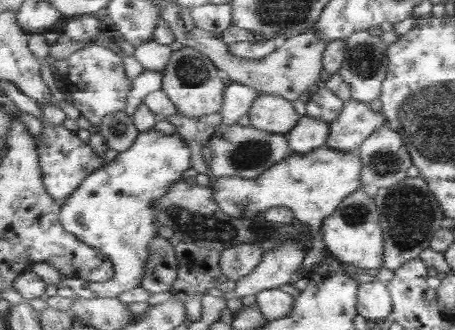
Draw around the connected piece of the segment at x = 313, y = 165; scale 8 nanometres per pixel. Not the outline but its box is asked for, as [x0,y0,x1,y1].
[209,146,364,272]

